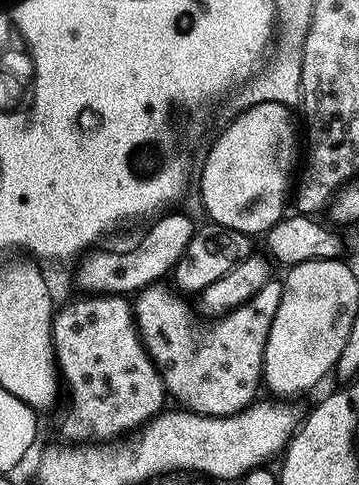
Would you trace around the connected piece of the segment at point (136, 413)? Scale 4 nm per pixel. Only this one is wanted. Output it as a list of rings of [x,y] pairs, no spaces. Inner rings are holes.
[[[124,295],[81,298],[85,299],[73,299],[62,307],[60,304],[53,316],[53,357],[57,360],[60,382],[73,398],[73,404],[61,415],[61,435],[65,438],[62,440],[70,444],[116,441],[142,427],[166,406],[165,382],[141,342],[130,300]]]

